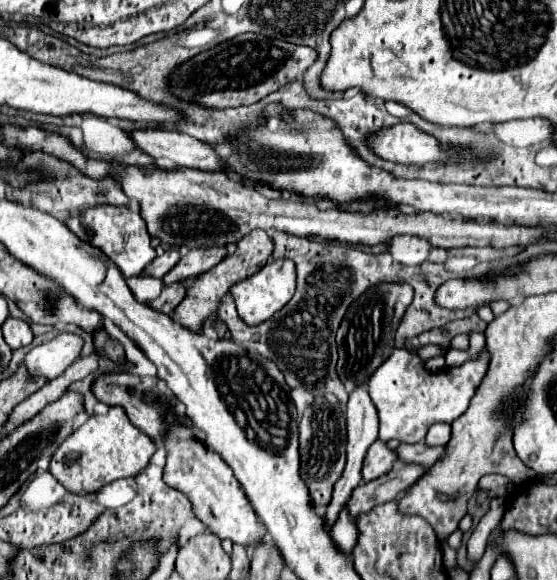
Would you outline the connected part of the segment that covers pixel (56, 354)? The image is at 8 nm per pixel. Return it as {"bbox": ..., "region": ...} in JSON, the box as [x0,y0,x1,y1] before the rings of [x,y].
{"bbox":[23,332,83,380],"region":[[[61,332],[53,340],[31,348],[23,358],[23,366],[27,368],[29,376],[43,376],[53,380],[79,358],[81,344],[83,340],[79,336]]]}

